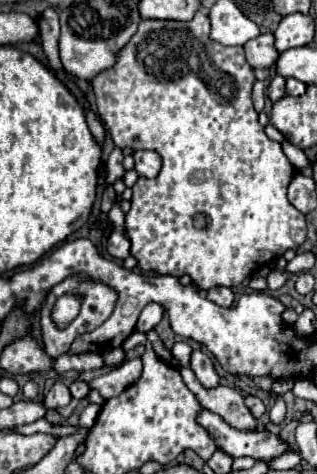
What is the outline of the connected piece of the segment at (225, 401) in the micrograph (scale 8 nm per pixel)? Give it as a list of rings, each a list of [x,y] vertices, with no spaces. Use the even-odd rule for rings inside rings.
[[[182,368],[180,370],[184,384],[188,386],[188,390],[198,398],[200,406],[222,416],[230,426],[240,428],[240,430],[252,430],[256,426],[254,416],[250,414],[250,410],[244,404],[244,396],[230,388],[230,386],[214,386],[214,388],[204,388],[194,372],[190,368]]]

